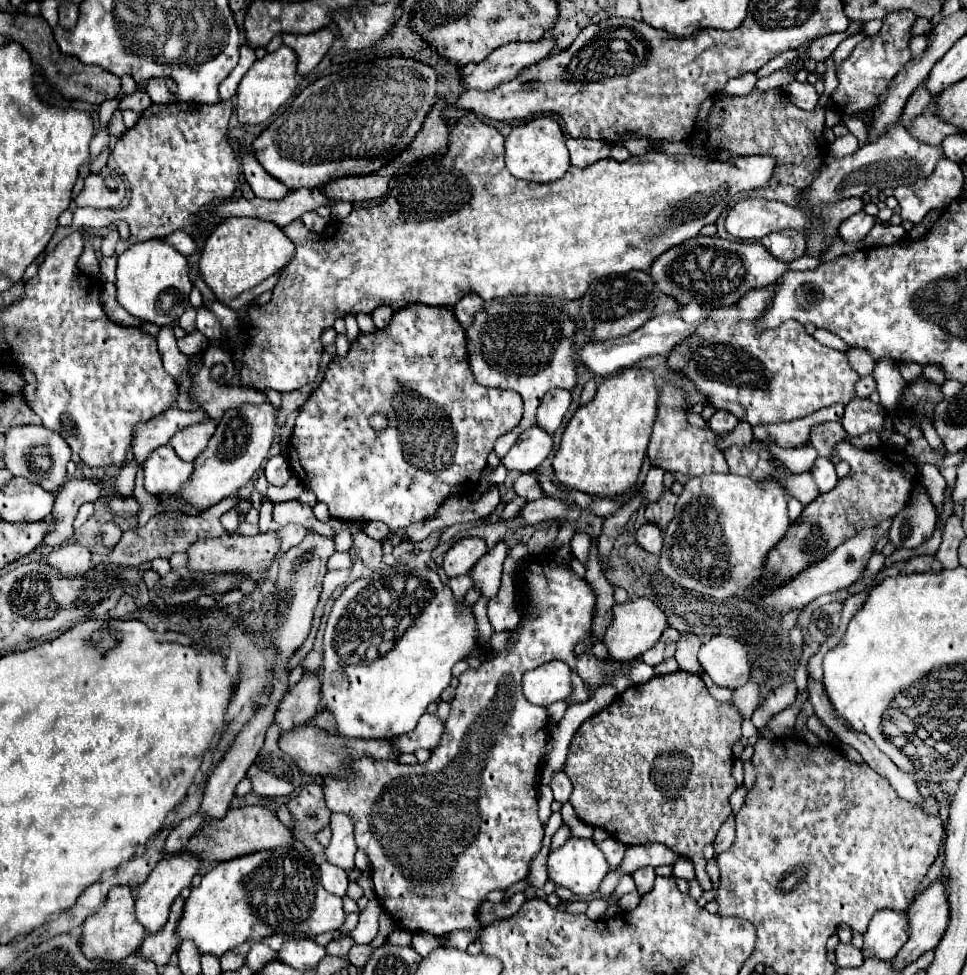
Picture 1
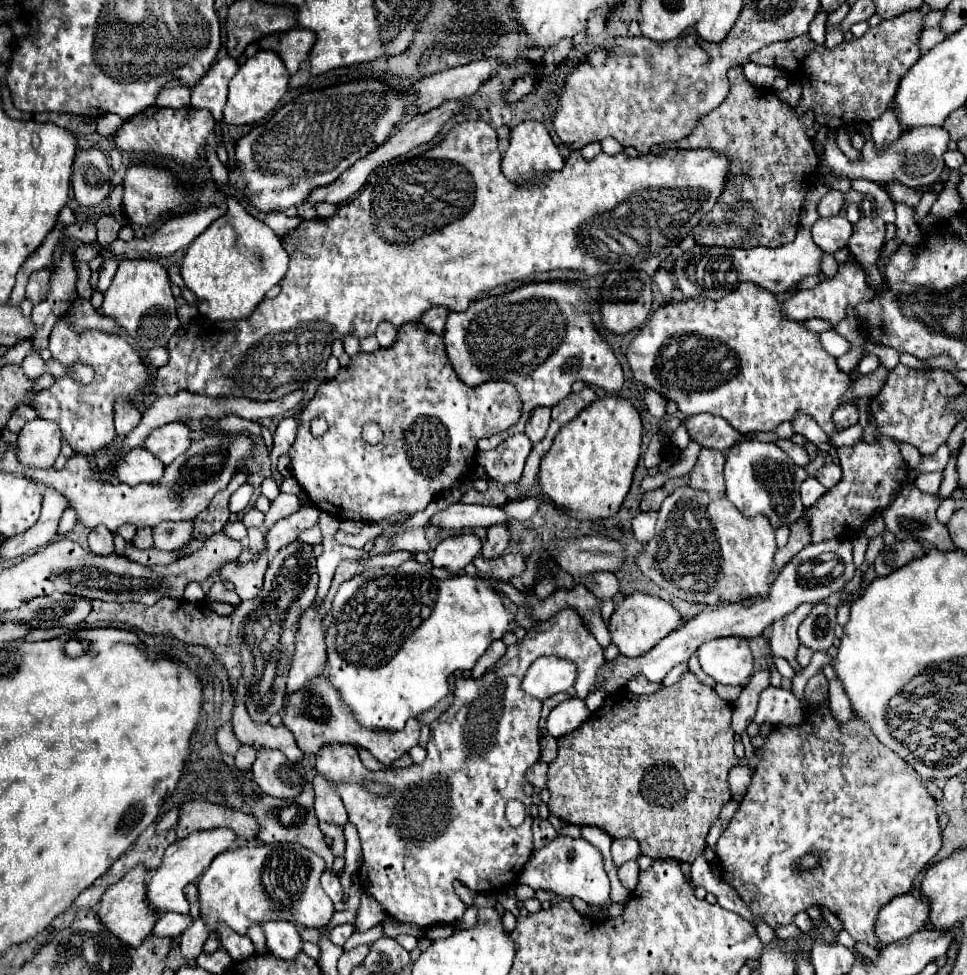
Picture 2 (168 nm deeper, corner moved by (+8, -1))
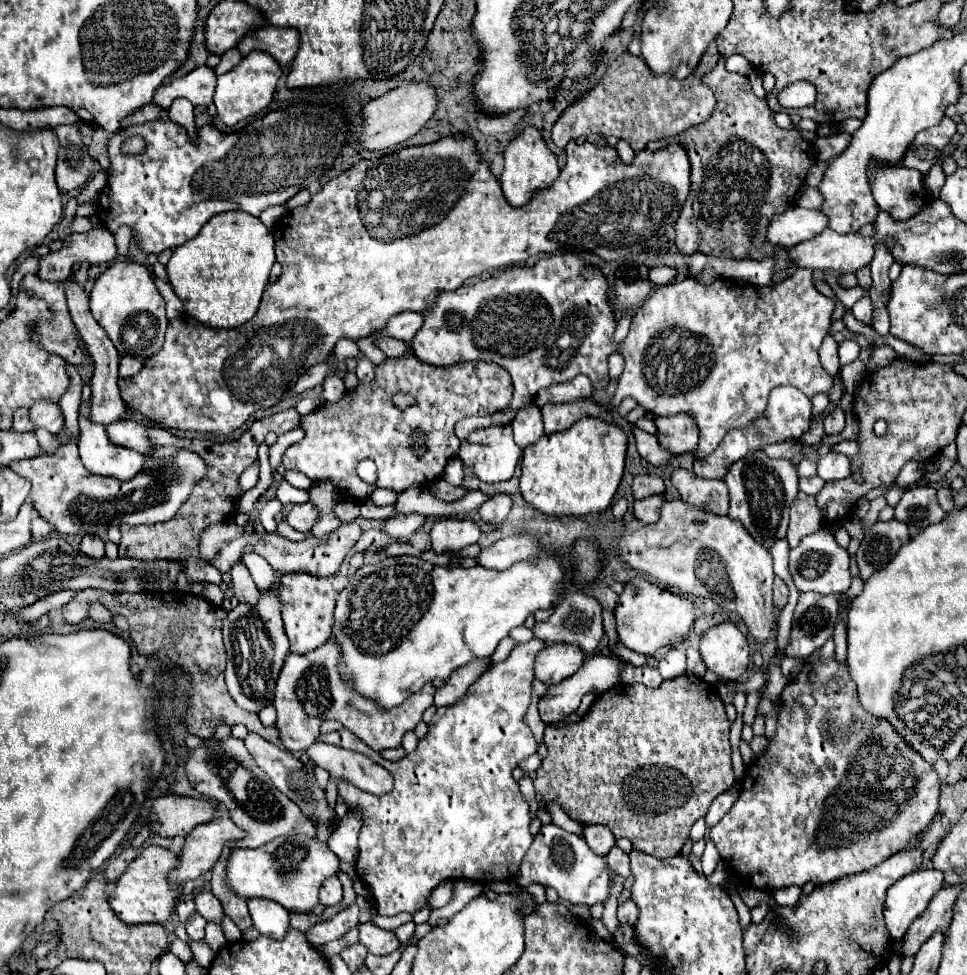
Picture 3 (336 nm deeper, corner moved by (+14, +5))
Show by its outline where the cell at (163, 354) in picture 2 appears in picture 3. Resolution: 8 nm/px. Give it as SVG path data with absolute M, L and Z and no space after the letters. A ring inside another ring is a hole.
M130 356L120 358L120 368L118 368L118 376L120 378L130 378L130 376L138 374L140 370L142 370L142 360L130 358Z

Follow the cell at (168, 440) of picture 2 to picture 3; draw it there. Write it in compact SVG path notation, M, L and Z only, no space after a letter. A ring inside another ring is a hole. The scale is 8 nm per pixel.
M116 420L114 424L106 426L106 434L110 436L112 444L134 448L142 454L148 454L152 450L152 444L148 440L148 428L136 420Z

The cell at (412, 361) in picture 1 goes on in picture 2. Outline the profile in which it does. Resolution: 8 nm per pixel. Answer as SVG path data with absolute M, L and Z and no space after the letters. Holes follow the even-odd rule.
M410 322L410 324L404 324L398 330L396 342L392 346L378 348L376 352L358 352L356 356L350 358L350 364L346 368L340 368L336 378L326 380L326 382L322 382L318 386L314 398L298 414L298 432L296 432L296 440L294 440L292 448L290 448L290 472L298 480L300 488L308 494L310 502L314 502L316 506L332 512L334 516L338 516L342 520L362 520L362 522L370 522L370 524L380 524L380 522L384 522L384 520L388 520L392 516L398 516L398 514L412 516L416 512L426 510L426 506L438 494L452 488L456 482L464 480L470 474L470 470L474 468L474 464L476 464L476 452L478 452L476 444L478 444L478 440L508 430L510 426L514 426L520 420L520 412L522 412L522 402L520 402L520 396L518 396L518 392L516 392L516 388L512 384L508 384L508 382L492 382L492 384L480 384L476 388L470 388L470 386L462 384L460 378L456 376L456 372L452 370L452 364L448 362L448 354L444 350L444 338L440 334L436 334L436 332L430 332L420 322ZM314 418L324 418L328 422L328 432L324 432L320 438L310 434L310 422ZM366 422L378 422L382 426L384 440L380 444L372 446L372 444L366 444L362 440L360 434L362 434L362 426Z

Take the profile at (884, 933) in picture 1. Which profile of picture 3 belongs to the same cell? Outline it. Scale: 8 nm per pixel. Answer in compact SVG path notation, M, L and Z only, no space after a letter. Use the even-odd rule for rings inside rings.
M922 868L914 874L906 874L894 886L890 886L884 918L894 940L902 940L910 924L926 910L926 904L942 886L944 876L934 868Z

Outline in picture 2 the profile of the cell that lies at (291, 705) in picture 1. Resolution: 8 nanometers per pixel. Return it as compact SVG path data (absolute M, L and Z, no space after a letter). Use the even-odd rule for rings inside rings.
M308 608L300 618L296 632L296 654L288 672L286 698L296 690L304 690L308 680L322 676L326 668L326 646L322 618L314 608Z

